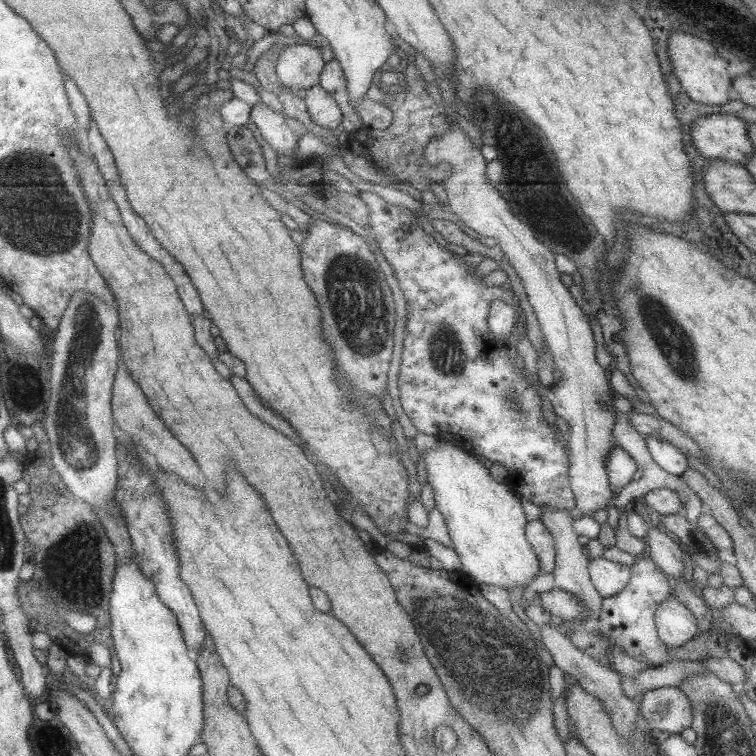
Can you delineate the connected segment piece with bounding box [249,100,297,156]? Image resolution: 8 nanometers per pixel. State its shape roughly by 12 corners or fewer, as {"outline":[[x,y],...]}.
{"outline":[[260,100],[250,108],[269,148],[289,156],[297,136],[285,116]]}

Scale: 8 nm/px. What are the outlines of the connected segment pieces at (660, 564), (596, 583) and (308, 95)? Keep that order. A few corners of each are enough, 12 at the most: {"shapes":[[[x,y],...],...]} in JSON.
{"shapes":[[[649,525],[649,558],[671,583],[683,578],[683,552]],[[589,558],[591,584],[603,599],[623,590],[630,566]],[[319,83],[304,89],[310,119],[337,132],[342,114]]]}

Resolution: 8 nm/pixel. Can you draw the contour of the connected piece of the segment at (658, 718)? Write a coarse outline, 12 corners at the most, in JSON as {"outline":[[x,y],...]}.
{"outline":[[677,687],[646,690],[638,706],[652,731],[679,734],[692,721]]}

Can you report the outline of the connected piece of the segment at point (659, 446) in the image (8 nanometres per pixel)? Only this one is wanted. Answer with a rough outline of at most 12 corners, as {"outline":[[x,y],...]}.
{"outline":[[643,437],[651,459],[674,475],[688,469],[686,456],[665,440]]}

